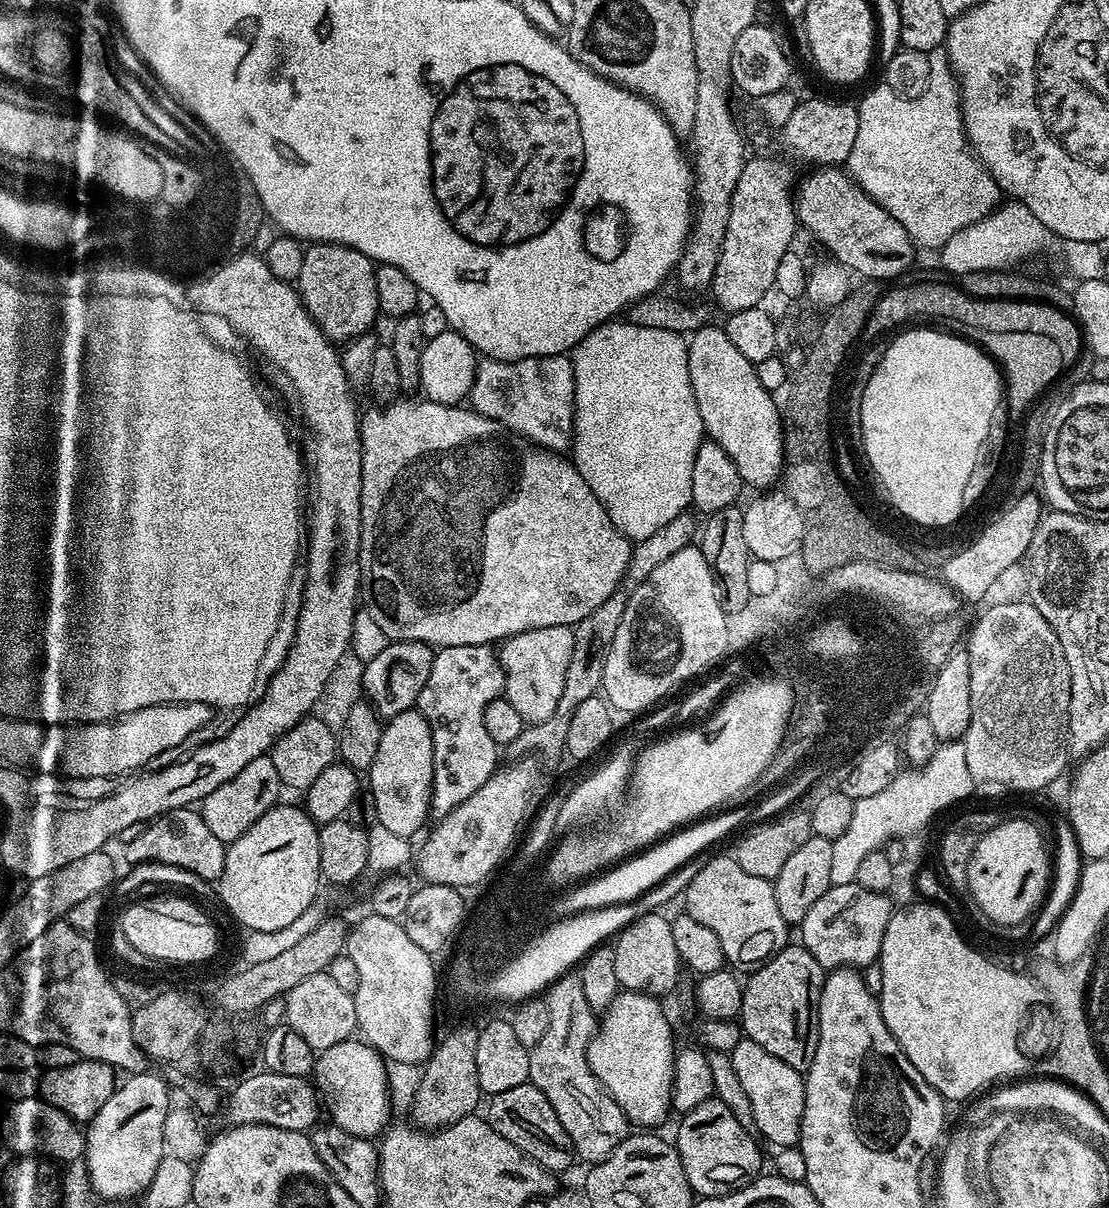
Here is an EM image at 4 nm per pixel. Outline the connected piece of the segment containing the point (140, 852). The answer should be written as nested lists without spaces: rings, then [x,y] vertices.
[[[192,806],[163,812],[155,820],[145,824],[142,834],[138,834],[138,838],[133,838],[129,844],[123,845],[122,851],[129,860],[129,865],[182,866],[182,870],[190,870],[190,874],[198,874],[198,878],[209,882],[219,881],[226,866],[225,844],[210,831],[210,826],[206,826],[199,811]]]

